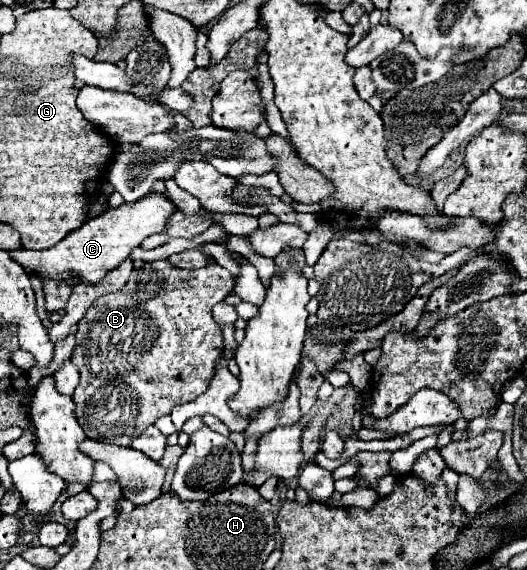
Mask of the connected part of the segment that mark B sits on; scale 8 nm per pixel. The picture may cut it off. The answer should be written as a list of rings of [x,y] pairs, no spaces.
[[[145,262],[137,272],[131,274],[131,278],[127,280],[127,284],[121,290],[117,290],[113,294],[105,294],[99,300],[95,300],[95,304],[87,310],[83,320],[77,324],[77,348],[75,348],[75,354],[73,354],[73,360],[71,360],[73,364],[77,364],[77,368],[81,372],[81,382],[75,388],[75,394],[73,394],[73,402],[75,402],[75,408],[77,408],[75,418],[91,440],[129,446],[131,440],[137,438],[147,426],[155,424],[157,418],[171,414],[173,406],[187,404],[207,390],[207,386],[209,386],[209,382],[215,374],[215,364],[223,354],[223,334],[221,334],[221,328],[215,324],[215,320],[211,316],[211,308],[219,300],[223,300],[231,290],[233,290],[231,274],[225,268],[221,268],[217,262],[211,262],[201,270],[177,270],[171,262]]]

